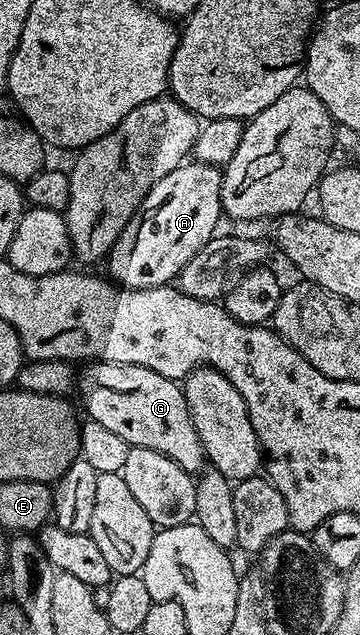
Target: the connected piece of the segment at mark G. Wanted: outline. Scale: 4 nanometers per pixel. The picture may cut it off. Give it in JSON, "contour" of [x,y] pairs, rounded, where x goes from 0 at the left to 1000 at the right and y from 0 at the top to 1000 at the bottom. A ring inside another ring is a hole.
{"contour":[[[256,569],[228,581],[214,594],[214,619],[219,613],[250,661],[336,685],[358,702],[422,707],[481,723],[517,745],[542,748],[567,737],[558,691],[547,691],[547,672],[536,672],[525,635],[514,635],[508,609],[494,598],[436,591],[436,584],[414,584],[414,578],[358,572]]]}

